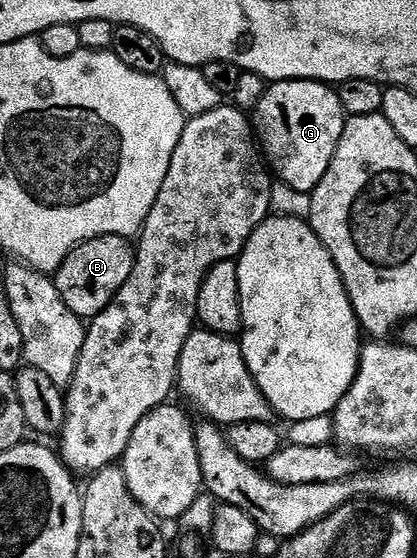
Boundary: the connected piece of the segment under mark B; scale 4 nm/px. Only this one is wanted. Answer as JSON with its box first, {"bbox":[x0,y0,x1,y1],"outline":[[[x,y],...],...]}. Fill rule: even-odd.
{"bbox":[52,234,134,320],"outline":[[[105,234],[81,242],[52,276],[64,304],[68,304],[68,308],[72,308],[72,312],[76,312],[76,316],[83,320],[95,318],[104,312],[116,292],[124,288],[128,276],[132,276],[134,252],[131,239],[122,238],[119,234]]]}

